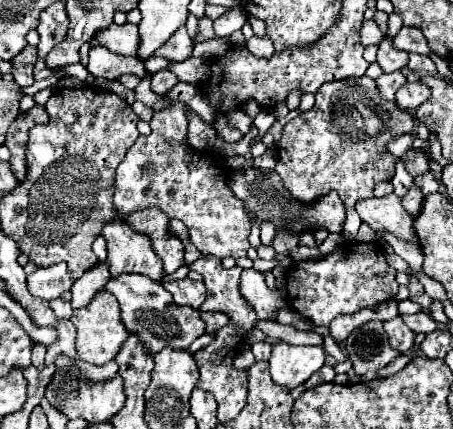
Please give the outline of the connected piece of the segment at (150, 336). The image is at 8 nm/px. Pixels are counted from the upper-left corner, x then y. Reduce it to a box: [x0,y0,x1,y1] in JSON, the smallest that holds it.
[103,274,205,356]

